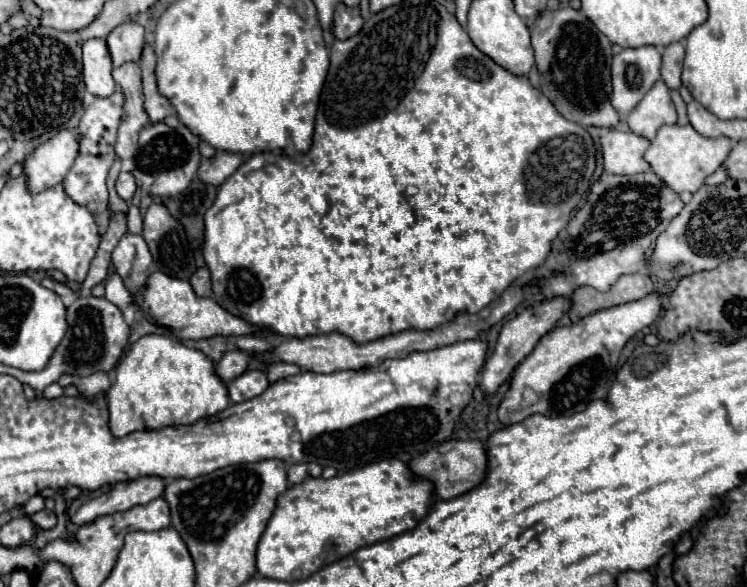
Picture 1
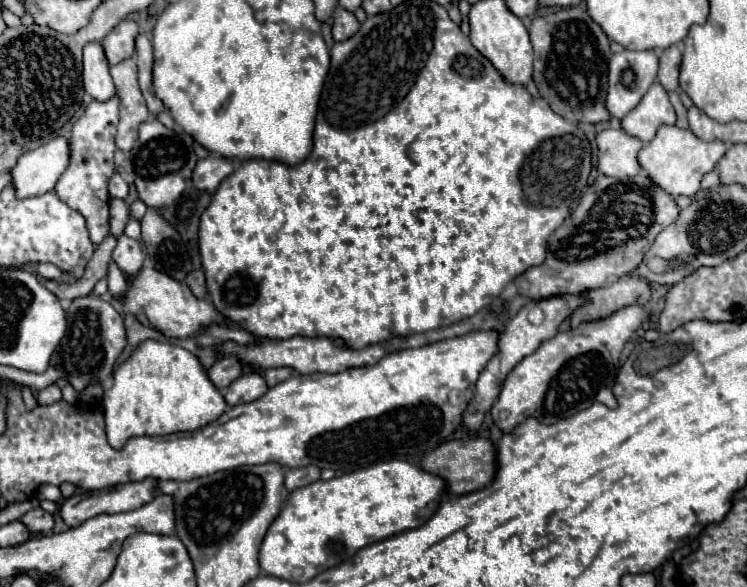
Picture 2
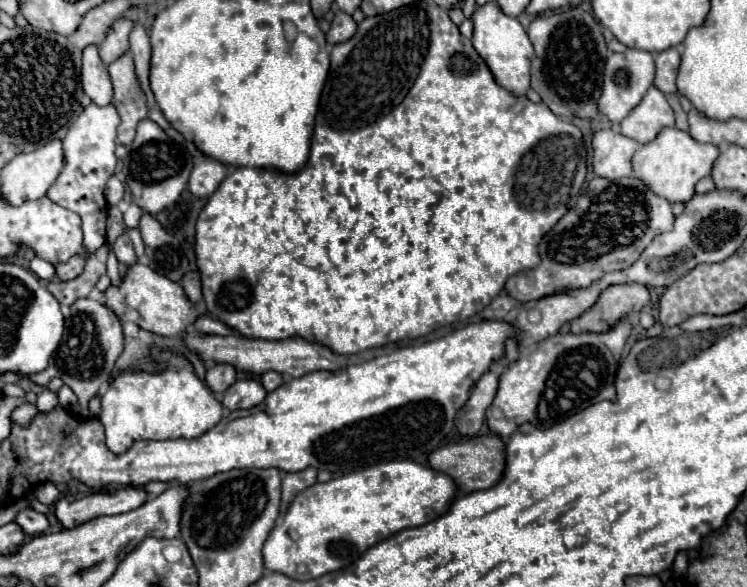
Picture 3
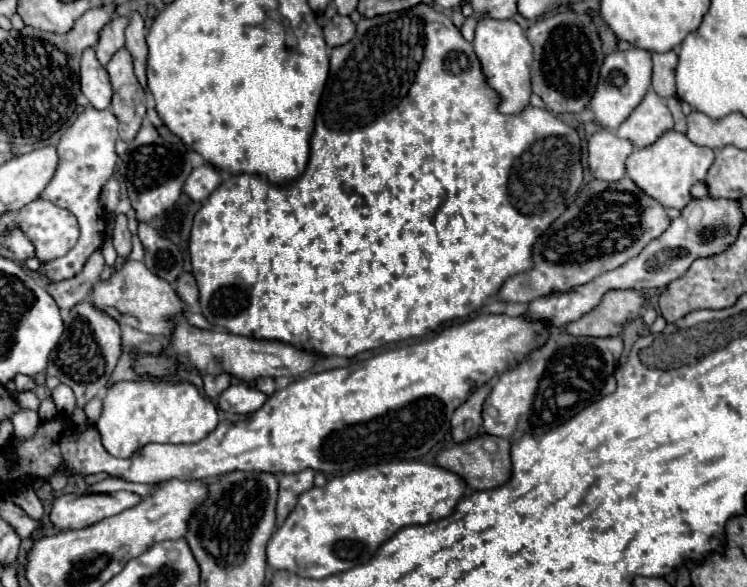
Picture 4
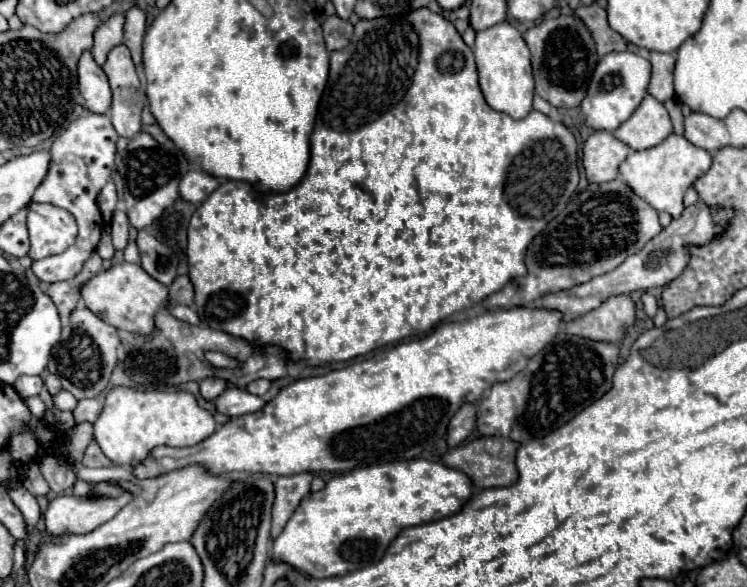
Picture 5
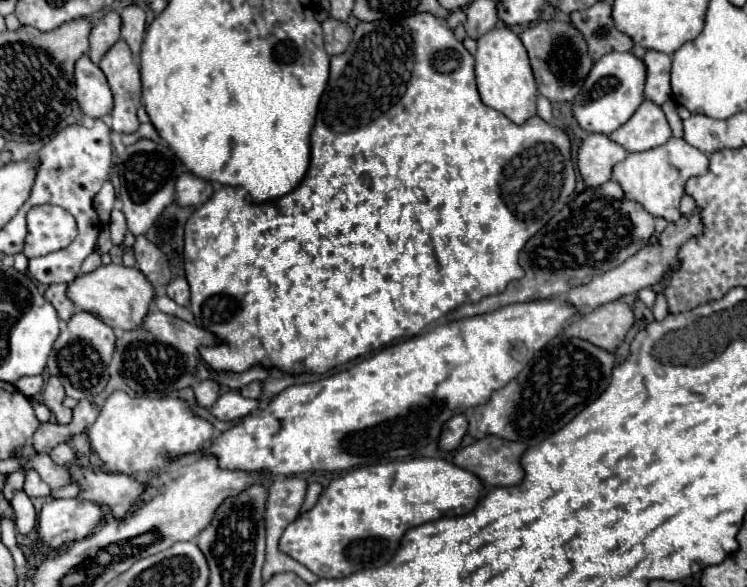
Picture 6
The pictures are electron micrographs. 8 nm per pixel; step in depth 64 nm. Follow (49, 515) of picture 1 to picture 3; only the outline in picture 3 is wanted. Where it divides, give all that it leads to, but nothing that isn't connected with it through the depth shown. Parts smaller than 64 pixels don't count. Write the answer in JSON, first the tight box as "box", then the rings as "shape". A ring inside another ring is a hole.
{"box":[16,508,50,536],"shape":[[[32,508],[22,510],[22,512],[16,516],[16,524],[20,524],[22,530],[24,530],[24,534],[30,534],[30,536],[40,534],[40,532],[46,532],[46,528],[50,526],[46,514],[40,514],[40,512],[32,510]]]}

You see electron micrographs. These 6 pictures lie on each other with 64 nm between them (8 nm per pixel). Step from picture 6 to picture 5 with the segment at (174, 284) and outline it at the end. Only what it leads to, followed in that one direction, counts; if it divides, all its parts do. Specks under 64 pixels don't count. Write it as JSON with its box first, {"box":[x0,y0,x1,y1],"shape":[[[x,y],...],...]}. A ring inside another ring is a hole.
{"box":[170,276,194,306],"shape":[[[176,276],[176,280],[170,286],[170,298],[176,304],[194,306],[194,286],[188,276]]]}

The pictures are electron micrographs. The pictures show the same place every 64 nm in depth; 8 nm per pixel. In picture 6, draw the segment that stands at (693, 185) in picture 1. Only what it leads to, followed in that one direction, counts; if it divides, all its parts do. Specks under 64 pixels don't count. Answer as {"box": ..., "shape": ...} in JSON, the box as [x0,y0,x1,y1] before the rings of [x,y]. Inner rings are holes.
{"box":[612,138,708,222],"shape":[[[670,138],[666,144],[662,146],[656,146],[652,150],[646,150],[646,152],[630,152],[626,156],[626,160],[618,162],[614,166],[614,174],[612,174],[612,180],[616,180],[622,190],[626,192],[626,198],[630,200],[636,200],[640,202],[652,216],[664,216],[668,222],[674,222],[674,220],[680,220],[680,198],[684,196],[684,184],[688,178],[692,176],[700,176],[708,170],[708,156],[704,152],[700,152],[698,148],[690,146],[684,138]]]}

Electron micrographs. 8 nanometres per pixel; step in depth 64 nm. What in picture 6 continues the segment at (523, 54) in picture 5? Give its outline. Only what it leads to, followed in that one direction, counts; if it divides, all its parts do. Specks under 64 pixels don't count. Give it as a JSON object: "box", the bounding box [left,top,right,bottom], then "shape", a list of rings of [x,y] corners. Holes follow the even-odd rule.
{"box":[474,26,538,124],"shape":[[[508,26],[492,28],[484,36],[480,36],[474,58],[476,58],[478,92],[486,106],[502,112],[516,124],[522,124],[536,114],[538,90],[528,62],[528,54],[520,38]]]}

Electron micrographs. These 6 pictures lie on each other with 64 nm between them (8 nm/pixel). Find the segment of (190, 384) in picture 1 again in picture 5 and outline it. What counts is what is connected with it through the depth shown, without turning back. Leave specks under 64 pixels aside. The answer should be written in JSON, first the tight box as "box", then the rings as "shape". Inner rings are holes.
{"box":[94,386,216,466],"shape":[[[114,386],[104,400],[104,410],[94,422],[94,438],[102,452],[120,466],[142,462],[154,446],[196,446],[216,430],[212,412],[202,408],[190,392],[168,390],[134,390]]]}

